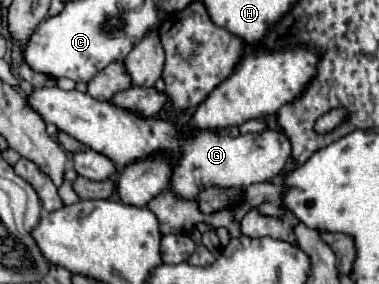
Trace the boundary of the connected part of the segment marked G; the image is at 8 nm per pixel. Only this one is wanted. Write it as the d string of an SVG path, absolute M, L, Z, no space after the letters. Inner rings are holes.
M278 130L242 136L206 132L206 136L194 136L190 144L174 144L174 148L182 148L182 164L178 164L178 172L174 172L172 188L174 194L184 200L194 200L194 192L198 192L202 184L218 184L222 188L246 188L256 182L266 182L282 172L292 152L290 140L284 132Z

